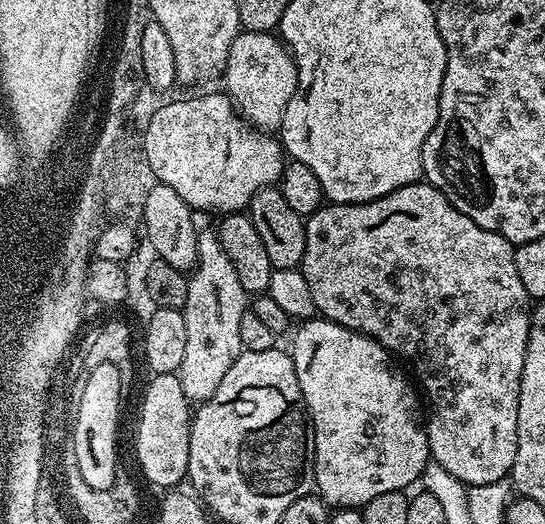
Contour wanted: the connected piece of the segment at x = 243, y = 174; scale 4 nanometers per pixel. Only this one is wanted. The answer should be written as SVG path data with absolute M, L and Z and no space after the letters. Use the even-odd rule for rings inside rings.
M222 90L191 100L159 103L143 134L142 156L145 167L154 171L153 179L172 186L186 205L199 213L242 212L256 190L281 181L284 167L281 143L273 135L251 128Z

